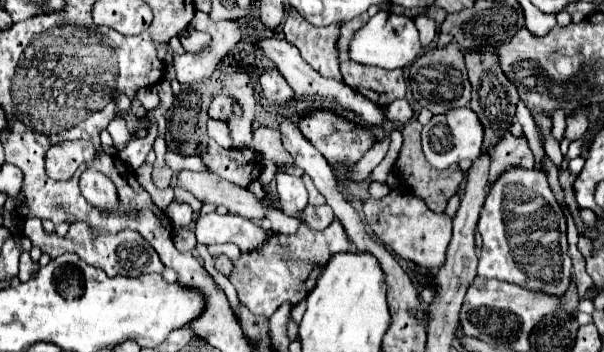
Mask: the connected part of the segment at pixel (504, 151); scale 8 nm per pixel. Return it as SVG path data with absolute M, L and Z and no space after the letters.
M506 134L498 146L490 152L490 172L488 172L488 184L486 192L490 186L510 168L534 168L534 156L530 148L526 146L526 138L514 138L512 134Z

